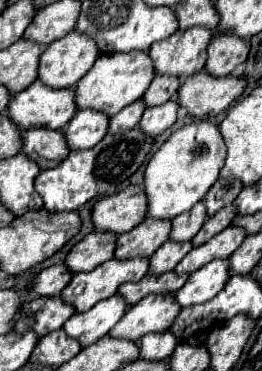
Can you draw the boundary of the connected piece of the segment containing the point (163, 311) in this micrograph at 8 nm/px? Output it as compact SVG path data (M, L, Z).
M173 295L169 297L145 297L117 321L117 325L109 331L109 337L139 341L147 333L167 331L177 317L179 309L173 305Z

